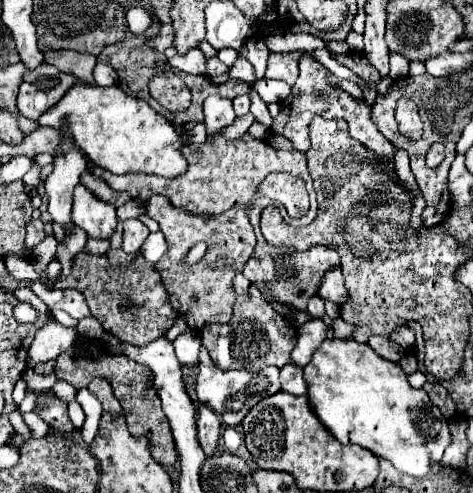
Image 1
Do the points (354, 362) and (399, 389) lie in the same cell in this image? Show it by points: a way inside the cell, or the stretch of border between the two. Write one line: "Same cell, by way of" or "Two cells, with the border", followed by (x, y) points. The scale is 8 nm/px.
Same cell, by way of (374, 380)

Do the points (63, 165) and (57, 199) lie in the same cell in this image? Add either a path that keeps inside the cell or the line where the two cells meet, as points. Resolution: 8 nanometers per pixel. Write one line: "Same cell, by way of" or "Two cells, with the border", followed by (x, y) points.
Same cell, by way of (56, 182)

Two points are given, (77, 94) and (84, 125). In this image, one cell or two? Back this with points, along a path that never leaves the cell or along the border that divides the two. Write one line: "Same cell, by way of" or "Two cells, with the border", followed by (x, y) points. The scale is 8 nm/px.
Same cell, by way of (81, 110)

